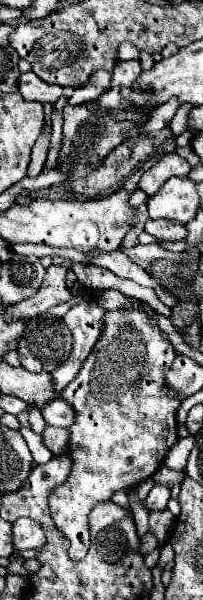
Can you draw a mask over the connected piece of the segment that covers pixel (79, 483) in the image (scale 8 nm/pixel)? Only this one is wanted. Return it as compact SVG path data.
M141 309L133 311L109 311L105 317L105 331L97 345L93 347L89 359L85 359L79 375L61 391L61 397L73 407L75 419L69 427L69 443L67 453L73 459L71 475L63 485L59 485L51 497L49 507L55 525L65 533L71 541L69 557L75 561L83 559L89 551L89 513L95 505L109 501L117 491L129 491L153 477L161 467L167 451L177 443L177 419L175 413L181 401L175 395L165 395L165 383L161 383L161 375L171 367L175 359L175 349L171 341L163 337L161 329L153 319L149 319Z

